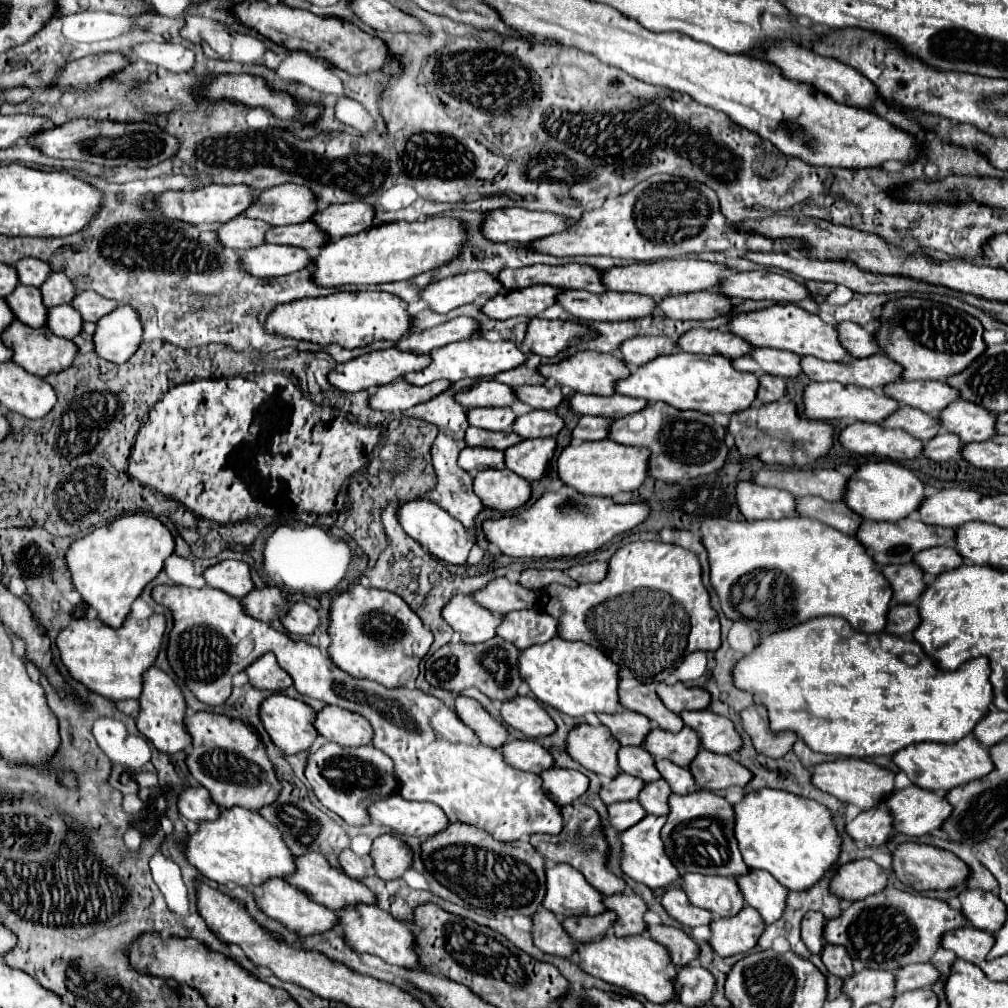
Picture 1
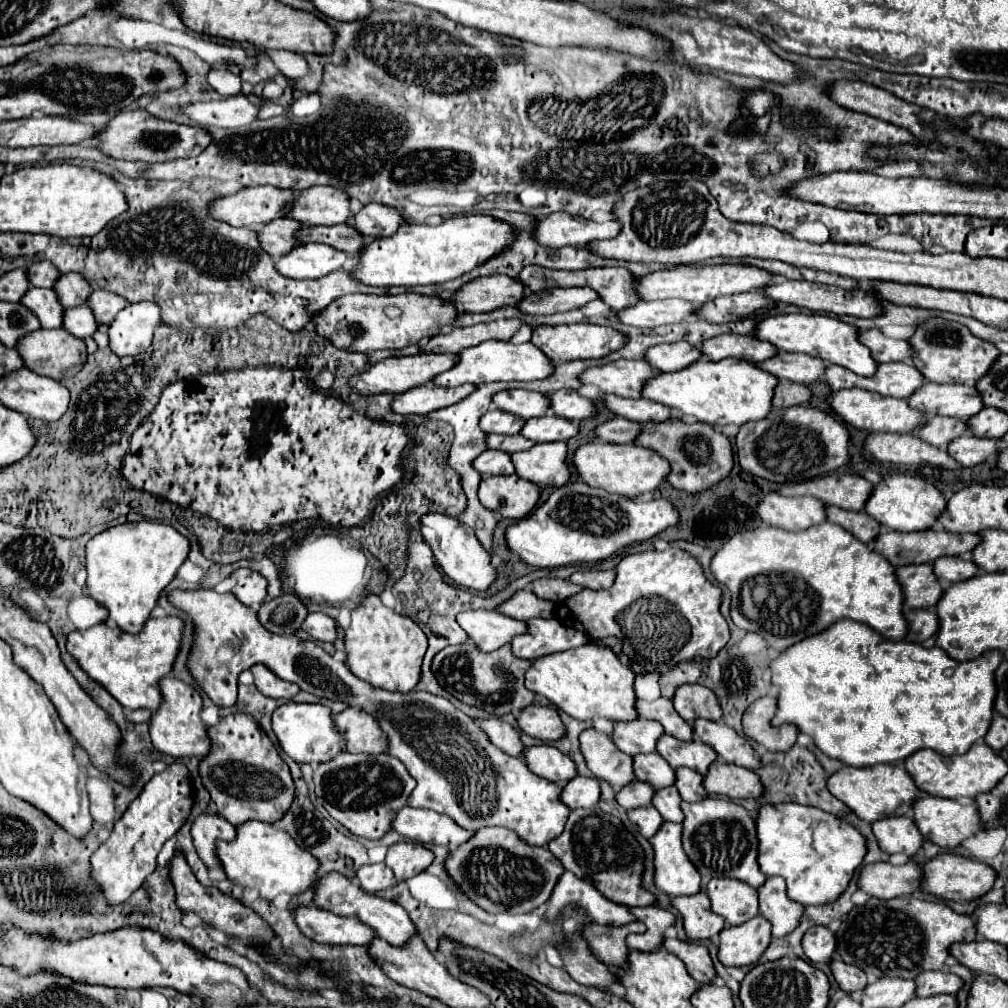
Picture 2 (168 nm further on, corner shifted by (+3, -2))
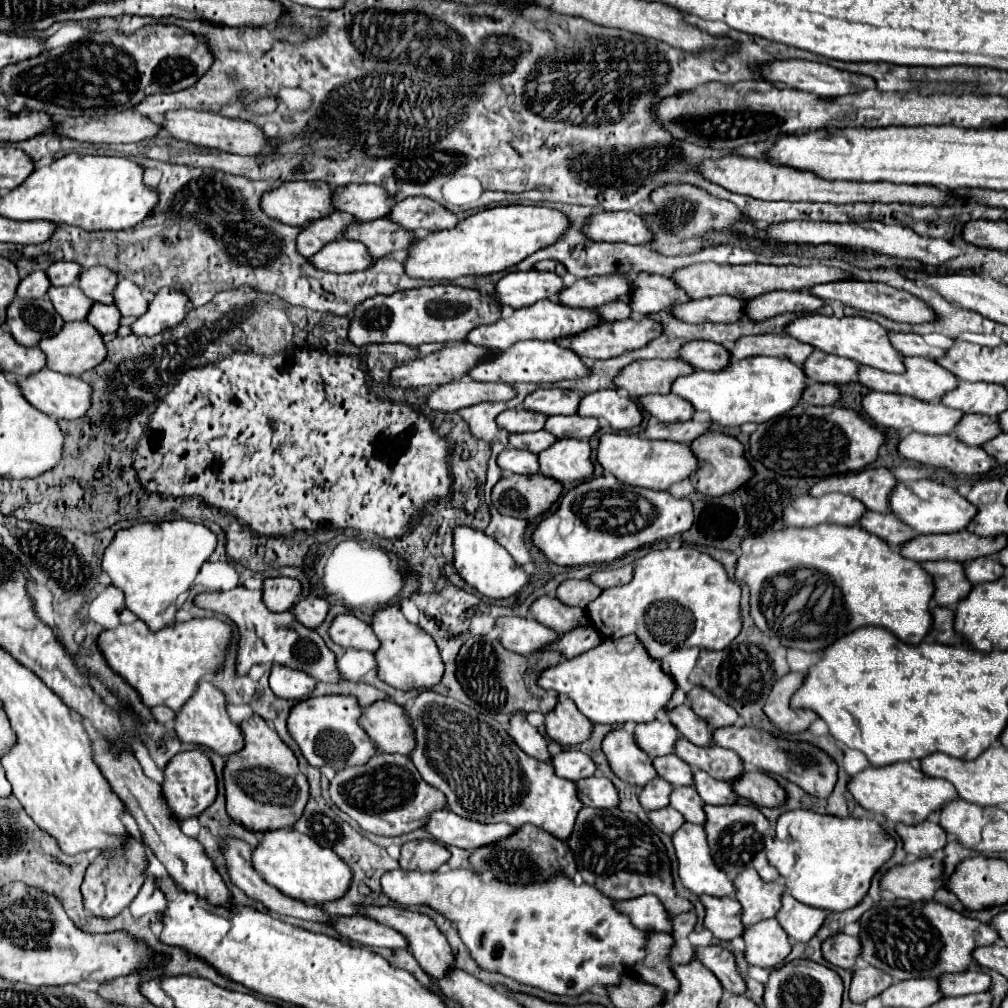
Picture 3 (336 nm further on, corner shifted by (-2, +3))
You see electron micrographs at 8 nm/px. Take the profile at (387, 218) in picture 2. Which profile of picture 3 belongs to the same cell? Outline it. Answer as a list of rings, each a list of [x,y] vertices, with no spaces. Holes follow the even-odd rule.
[[[424,196],[406,198],[402,202],[396,202],[392,206],[390,218],[402,228],[408,228],[412,232],[450,230],[458,224],[458,218],[454,212],[446,210],[442,204],[430,198],[424,198]]]

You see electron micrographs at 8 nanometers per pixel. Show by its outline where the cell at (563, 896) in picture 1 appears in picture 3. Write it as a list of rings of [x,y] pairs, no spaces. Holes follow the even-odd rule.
[[[640,896],[636,900],[616,902],[616,908],[628,914],[632,918],[632,924],[636,924],[642,930],[672,934],[670,914],[656,896]]]

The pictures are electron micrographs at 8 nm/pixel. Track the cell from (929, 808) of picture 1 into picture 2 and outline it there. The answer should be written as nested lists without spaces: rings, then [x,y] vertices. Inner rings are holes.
[[[923,795],[923,797],[915,799],[911,807],[913,807],[913,821],[915,821],[919,833],[927,841],[933,841],[935,845],[939,845],[943,849],[957,847],[963,839],[981,831],[979,817],[977,817],[977,807],[973,803],[963,805],[955,799],[941,799],[941,797],[933,797],[933,795]]]

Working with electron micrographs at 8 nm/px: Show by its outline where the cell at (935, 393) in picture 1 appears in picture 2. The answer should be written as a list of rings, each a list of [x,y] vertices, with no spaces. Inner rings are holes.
[[[925,383],[907,399],[907,403],[925,415],[947,415],[957,419],[967,419],[983,409],[981,397],[971,385]]]

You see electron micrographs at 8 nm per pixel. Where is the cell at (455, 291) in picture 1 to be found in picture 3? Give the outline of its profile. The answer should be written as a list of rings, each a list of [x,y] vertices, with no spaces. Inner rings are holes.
[[[508,272],[496,284],[496,296],[500,304],[508,304],[512,308],[526,308],[544,298],[554,298],[564,290],[562,276],[556,272]]]

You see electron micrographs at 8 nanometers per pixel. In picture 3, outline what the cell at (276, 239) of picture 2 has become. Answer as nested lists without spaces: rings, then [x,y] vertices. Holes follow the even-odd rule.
[[[334,212],[332,216],[324,218],[324,220],[316,220],[316,222],[308,224],[298,234],[298,252],[306,258],[314,256],[316,252],[322,250],[322,246],[342,238],[342,232],[350,224],[360,224],[360,220],[352,218],[352,214],[348,214],[348,212]]]

